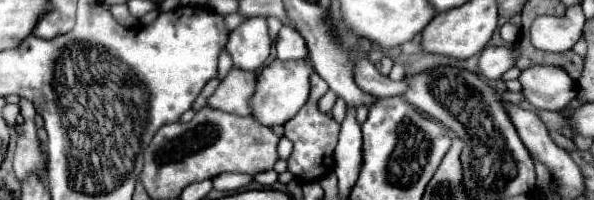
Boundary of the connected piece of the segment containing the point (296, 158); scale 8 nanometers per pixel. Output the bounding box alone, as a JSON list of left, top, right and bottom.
[285,72,339,180]

